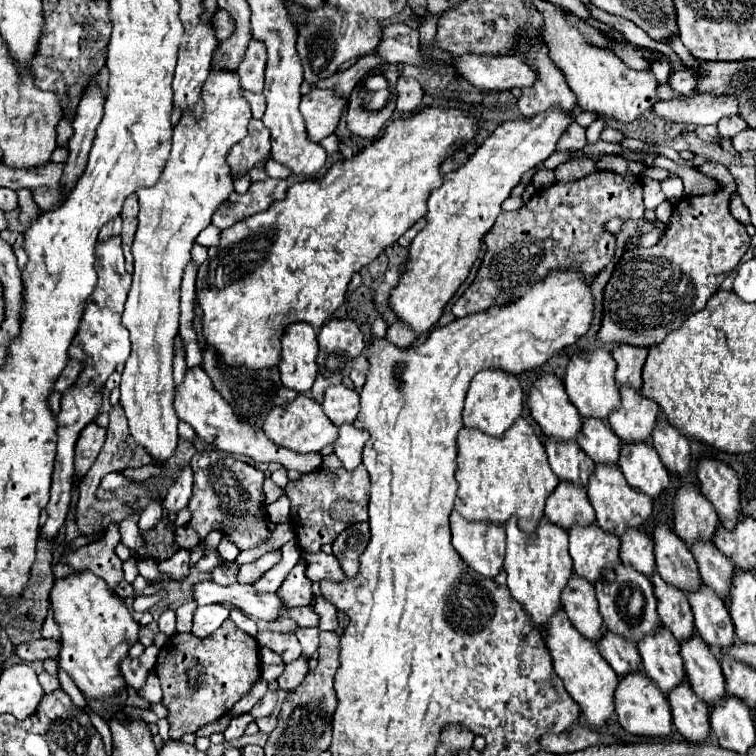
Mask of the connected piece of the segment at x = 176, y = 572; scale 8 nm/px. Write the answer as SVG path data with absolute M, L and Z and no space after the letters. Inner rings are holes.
M177 550L177 554L173 554L167 562L159 564L159 570L167 574L171 580L181 582L189 574L189 550Z

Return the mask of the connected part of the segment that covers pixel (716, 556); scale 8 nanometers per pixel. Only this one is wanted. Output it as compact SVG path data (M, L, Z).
M695 540L689 550L699 566L703 584L713 588L719 598L727 600L727 590L731 588L731 574L735 568L731 560L721 554L721 550L717 550L715 544L709 540Z

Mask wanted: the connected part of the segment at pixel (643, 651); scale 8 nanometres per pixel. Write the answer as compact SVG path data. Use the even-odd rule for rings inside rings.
M659 626L655 634L639 640L637 650L641 654L643 672L651 680L655 680L663 694L685 680L683 658L679 656L679 642L665 626Z

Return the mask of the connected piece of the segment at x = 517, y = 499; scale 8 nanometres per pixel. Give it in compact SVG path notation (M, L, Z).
M517 418L501 438L495 438L481 430L463 426L459 430L457 444L459 490L455 510L467 520L489 520L497 524L505 524L505 520L515 514L519 518L519 528L533 532L543 516L547 496L559 484L559 478L555 478L549 468L545 448L533 428L523 418Z

